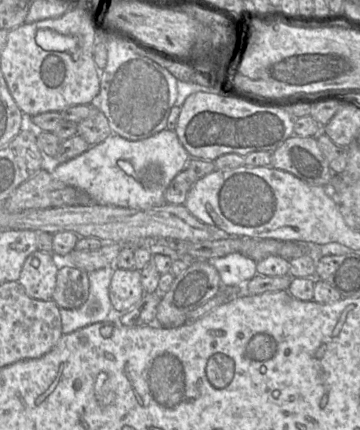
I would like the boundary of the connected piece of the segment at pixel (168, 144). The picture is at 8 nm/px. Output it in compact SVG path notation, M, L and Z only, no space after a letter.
M164 129L138 141L111 134L79 156L52 166L51 175L56 180L83 191L93 203L147 210L166 204L166 189L190 159L191 156L179 141L175 130Z

